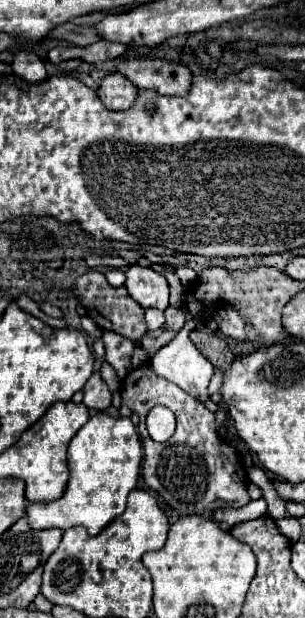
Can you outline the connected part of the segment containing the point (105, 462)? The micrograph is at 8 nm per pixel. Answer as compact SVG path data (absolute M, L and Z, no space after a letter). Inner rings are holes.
M107 413L93 415L85 427L71 439L67 449L69 481L61 499L49 503L31 503L27 521L33 531L85 527L89 535L97 535L115 517L125 511L127 495L137 485L141 469L141 441L129 417L109 417Z

